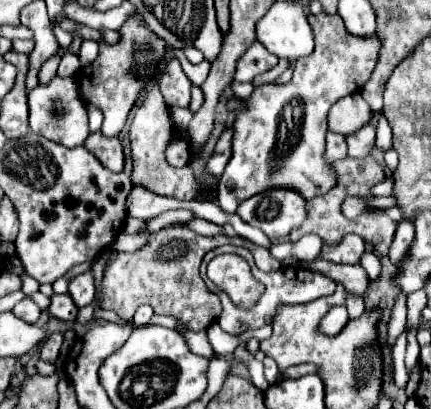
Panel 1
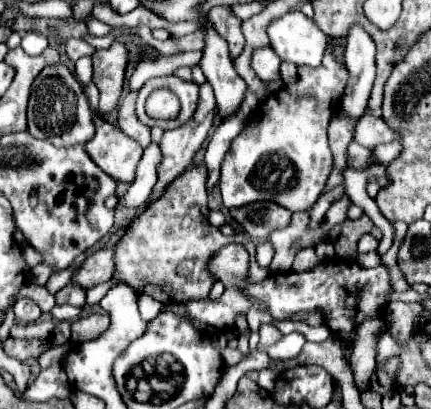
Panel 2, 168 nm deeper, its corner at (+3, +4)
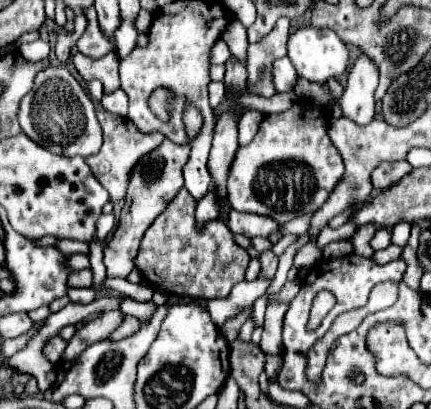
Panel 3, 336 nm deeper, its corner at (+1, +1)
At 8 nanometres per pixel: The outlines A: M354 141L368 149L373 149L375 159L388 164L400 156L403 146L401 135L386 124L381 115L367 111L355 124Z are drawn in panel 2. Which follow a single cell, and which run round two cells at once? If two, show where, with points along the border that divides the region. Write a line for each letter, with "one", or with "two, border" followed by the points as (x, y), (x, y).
A: two, border (400, 141), (389, 141), (372, 148)

